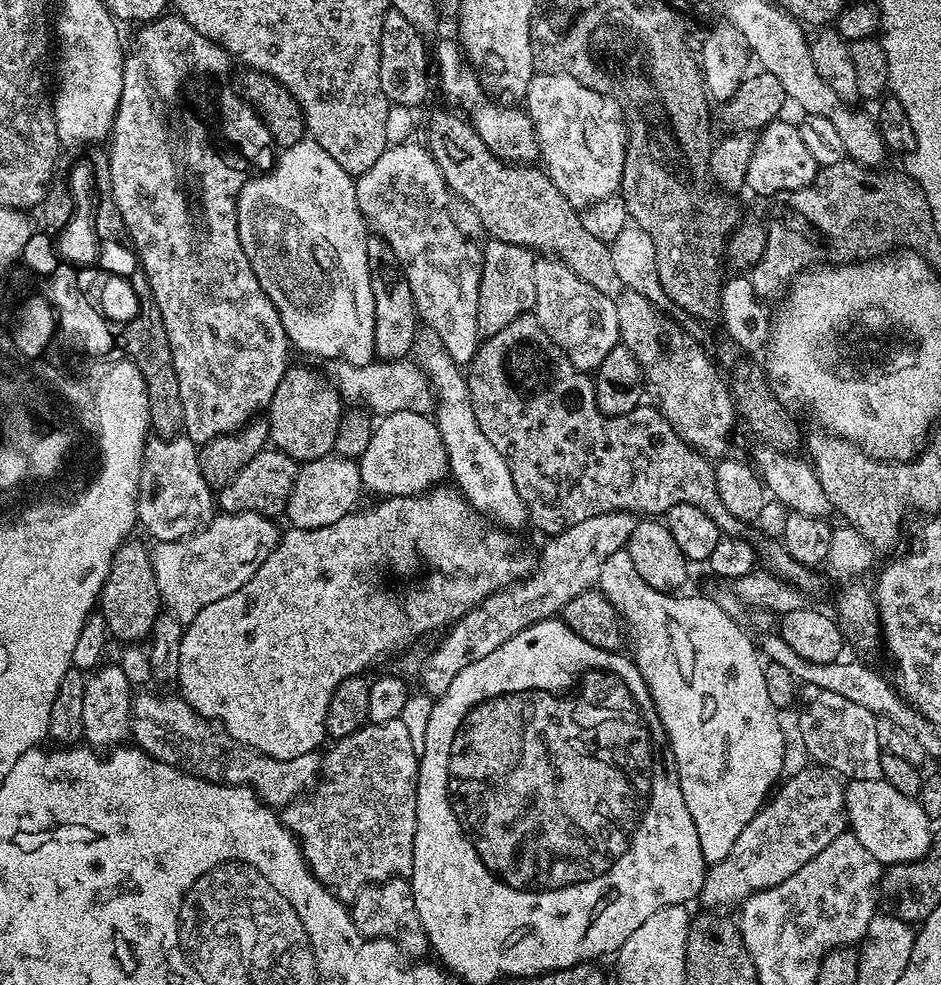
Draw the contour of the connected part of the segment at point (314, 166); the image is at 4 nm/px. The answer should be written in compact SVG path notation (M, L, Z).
M311 138L300 140L294 146L283 149L275 157L271 168L259 176L253 176L242 186L236 199L236 221L238 222L238 238L242 242L242 250L246 258L250 258L250 266L262 286L262 290L270 298L270 302L278 310L278 318L282 318L282 326L286 330L291 347L301 348L312 356L321 356L321 361L345 360L356 368L363 364L373 363L376 347L374 346L374 294L370 294L370 270L366 266L366 242L370 229L364 222L364 216L358 210L356 197L356 181L353 173L342 170L326 150L322 150Z

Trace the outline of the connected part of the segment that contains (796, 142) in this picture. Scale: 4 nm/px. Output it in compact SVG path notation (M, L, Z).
M785 118L771 120L759 133L756 145L750 154L750 164L746 166L744 183L747 191L757 192L760 196L775 198L781 192L802 190L814 182L818 165L810 155L810 150L802 143L799 127Z

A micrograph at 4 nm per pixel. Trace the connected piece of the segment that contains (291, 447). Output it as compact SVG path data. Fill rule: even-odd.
M289 367L266 409L271 447L298 462L317 460L332 452L340 416L346 411L335 388L317 369L316 372L312 368Z

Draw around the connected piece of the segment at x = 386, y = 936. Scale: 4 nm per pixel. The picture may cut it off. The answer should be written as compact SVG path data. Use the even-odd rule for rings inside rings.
M391 876L380 884L367 884L350 902L354 926L369 940L390 940L408 958L424 958L429 955L428 936L418 918L418 906L414 906L411 879Z

